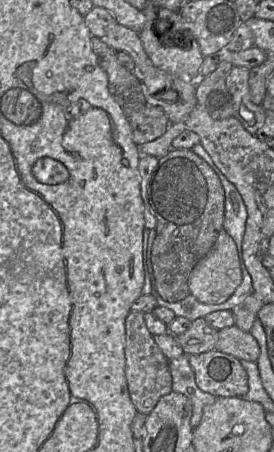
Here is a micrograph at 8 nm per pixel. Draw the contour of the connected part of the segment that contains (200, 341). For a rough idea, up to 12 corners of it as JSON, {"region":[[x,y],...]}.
{"region":[[205,318],[175,337],[185,355],[216,349],[218,332]]}

